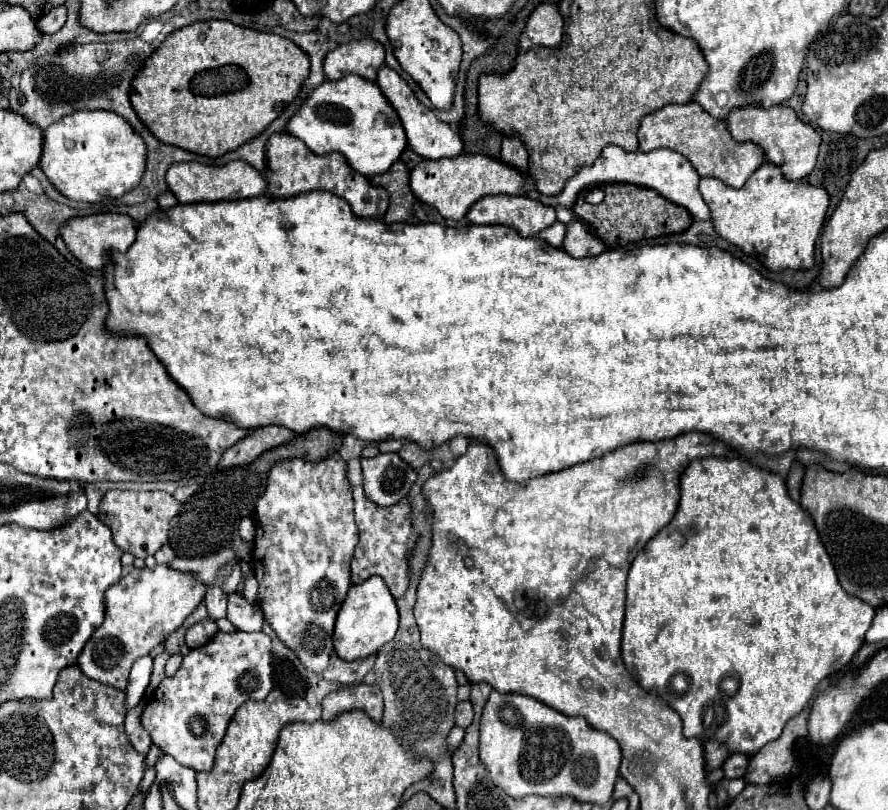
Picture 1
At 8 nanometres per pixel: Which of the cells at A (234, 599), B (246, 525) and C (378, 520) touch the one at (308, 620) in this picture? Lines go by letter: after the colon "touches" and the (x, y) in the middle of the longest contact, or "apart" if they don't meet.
A: touches (261, 611)
B: touches (254, 529)
C: touches (354, 522)

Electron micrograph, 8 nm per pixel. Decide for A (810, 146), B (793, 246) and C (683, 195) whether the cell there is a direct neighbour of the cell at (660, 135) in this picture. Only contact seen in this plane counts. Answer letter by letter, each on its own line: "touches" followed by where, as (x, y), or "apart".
A: touches (745, 141)
B: touches (730, 185)
C: touches (675, 151)

